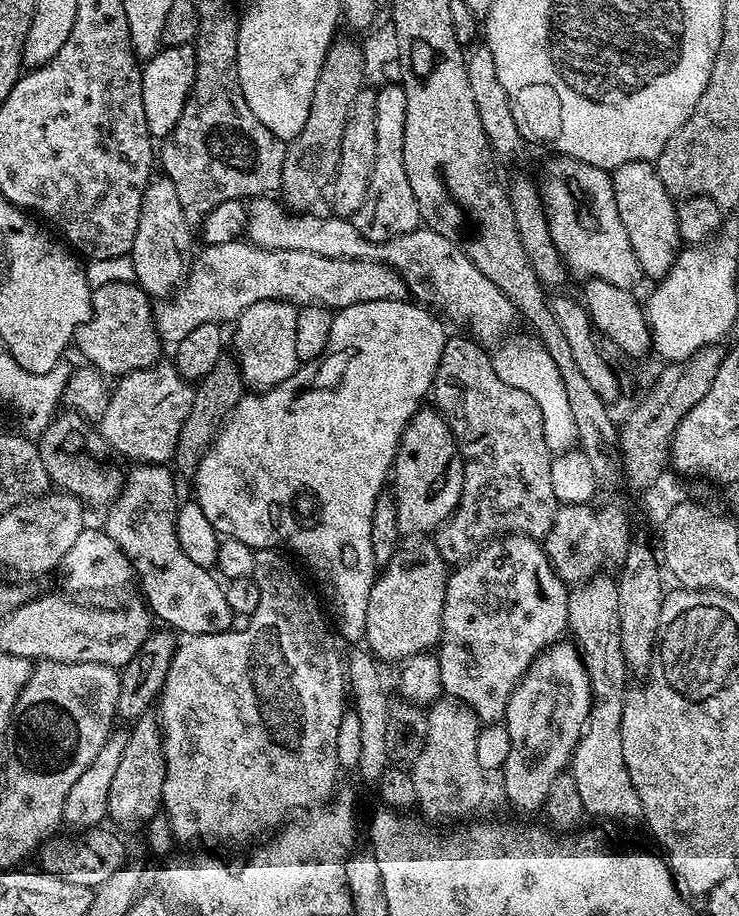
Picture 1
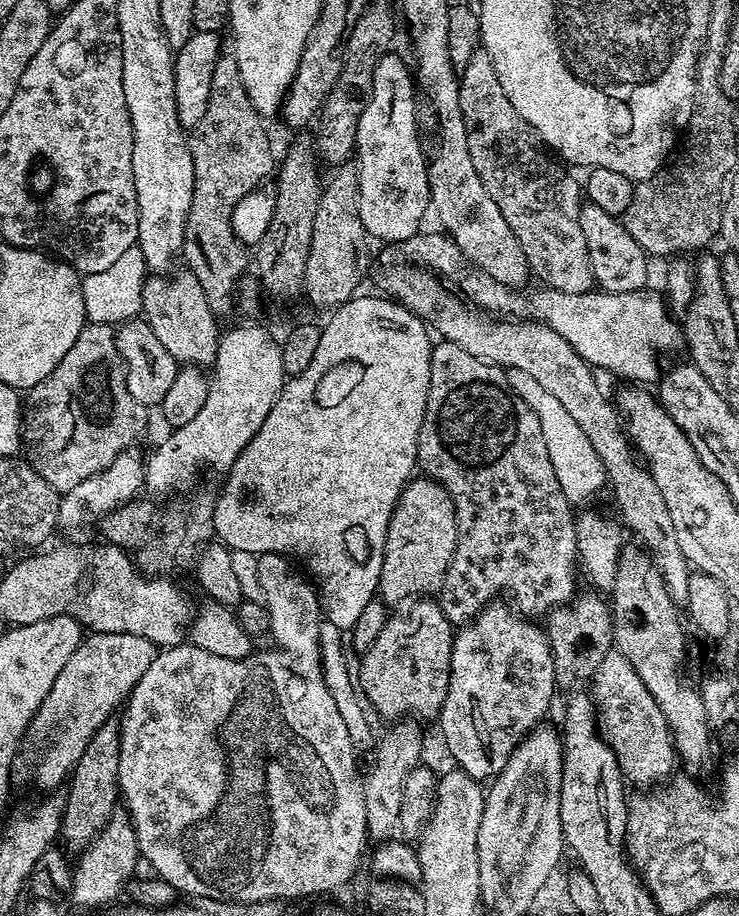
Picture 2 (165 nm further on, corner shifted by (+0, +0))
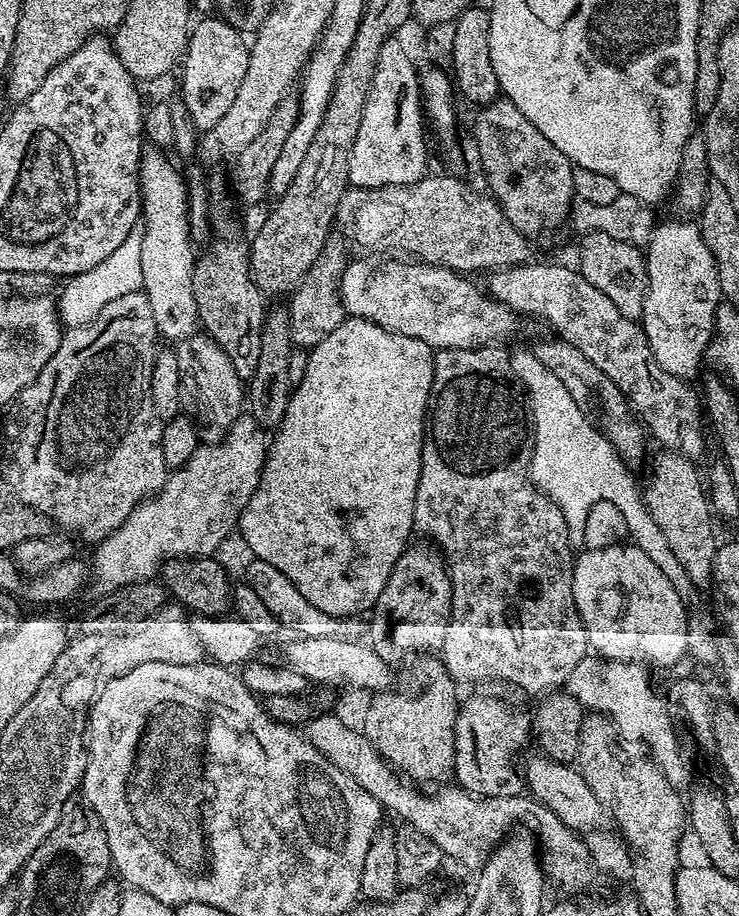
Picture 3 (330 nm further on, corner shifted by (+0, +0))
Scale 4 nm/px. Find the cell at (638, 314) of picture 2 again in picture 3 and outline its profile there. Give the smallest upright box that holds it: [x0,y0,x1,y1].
[342,258,517,350]

